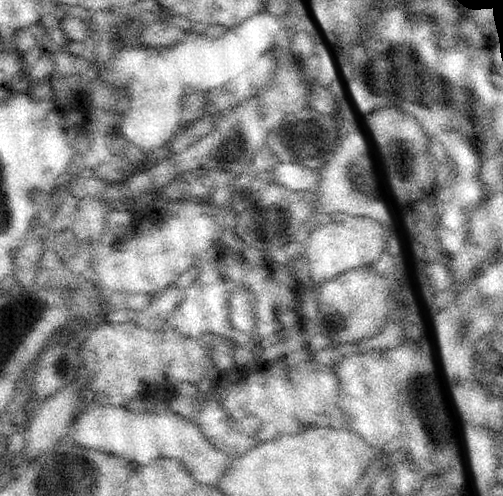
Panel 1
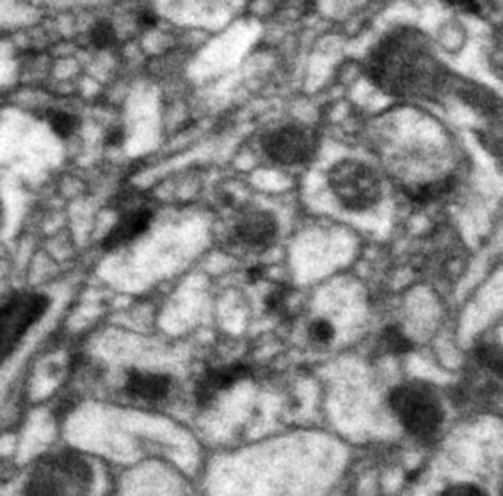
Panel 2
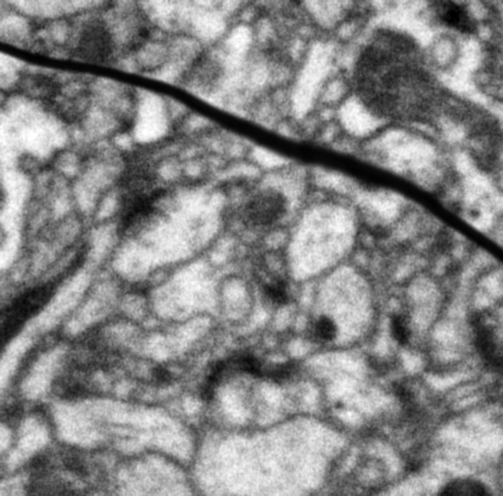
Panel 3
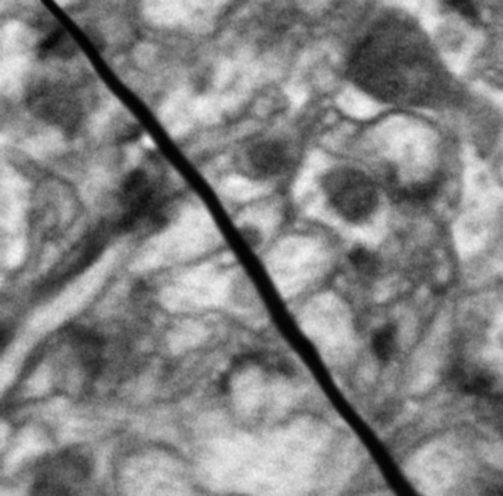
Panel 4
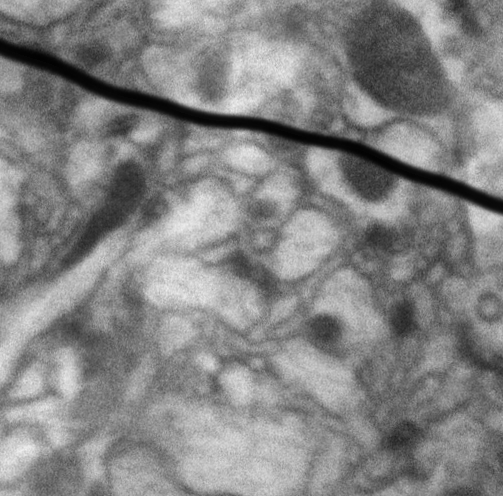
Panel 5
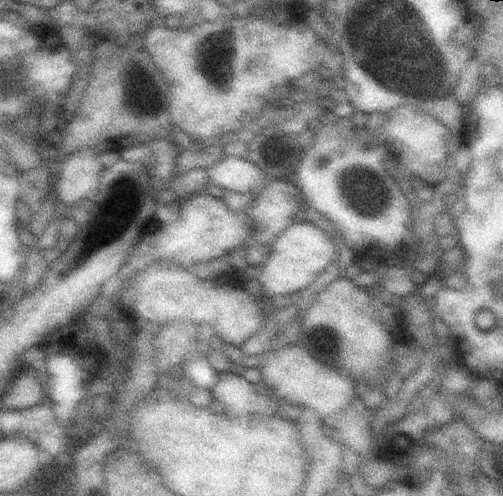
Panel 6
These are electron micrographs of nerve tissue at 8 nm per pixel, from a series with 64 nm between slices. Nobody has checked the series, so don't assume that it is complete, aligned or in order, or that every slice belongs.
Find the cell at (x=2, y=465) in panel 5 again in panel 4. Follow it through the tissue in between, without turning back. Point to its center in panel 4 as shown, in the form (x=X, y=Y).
(x=27, y=449)

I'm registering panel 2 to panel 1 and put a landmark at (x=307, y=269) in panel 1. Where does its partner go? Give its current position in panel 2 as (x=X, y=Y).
(x=295, y=273)

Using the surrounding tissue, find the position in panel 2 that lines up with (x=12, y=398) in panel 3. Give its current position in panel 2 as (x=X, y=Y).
(x=10, y=402)

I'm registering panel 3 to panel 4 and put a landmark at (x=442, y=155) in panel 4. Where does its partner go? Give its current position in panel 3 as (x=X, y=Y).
(x=440, y=168)

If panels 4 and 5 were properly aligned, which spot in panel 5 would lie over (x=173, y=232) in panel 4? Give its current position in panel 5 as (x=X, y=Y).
(x=163, y=227)

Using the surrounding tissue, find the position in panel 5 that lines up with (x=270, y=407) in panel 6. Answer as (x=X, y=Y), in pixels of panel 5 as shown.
(x=274, y=396)

